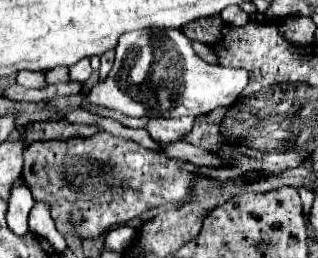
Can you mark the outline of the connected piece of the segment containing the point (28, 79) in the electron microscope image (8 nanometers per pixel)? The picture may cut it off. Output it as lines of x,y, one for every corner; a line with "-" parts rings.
18,72
18,84
26,86
26,88
40,88
40,86
46,86
46,80
44,80
44,72

